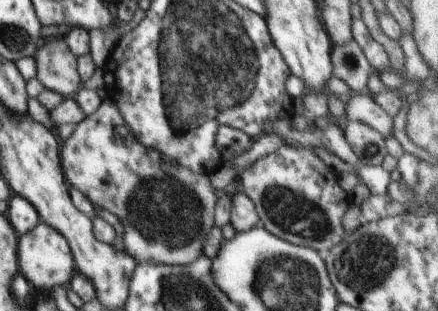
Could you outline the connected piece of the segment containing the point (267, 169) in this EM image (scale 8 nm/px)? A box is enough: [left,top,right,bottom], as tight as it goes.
[238,145,351,251]

